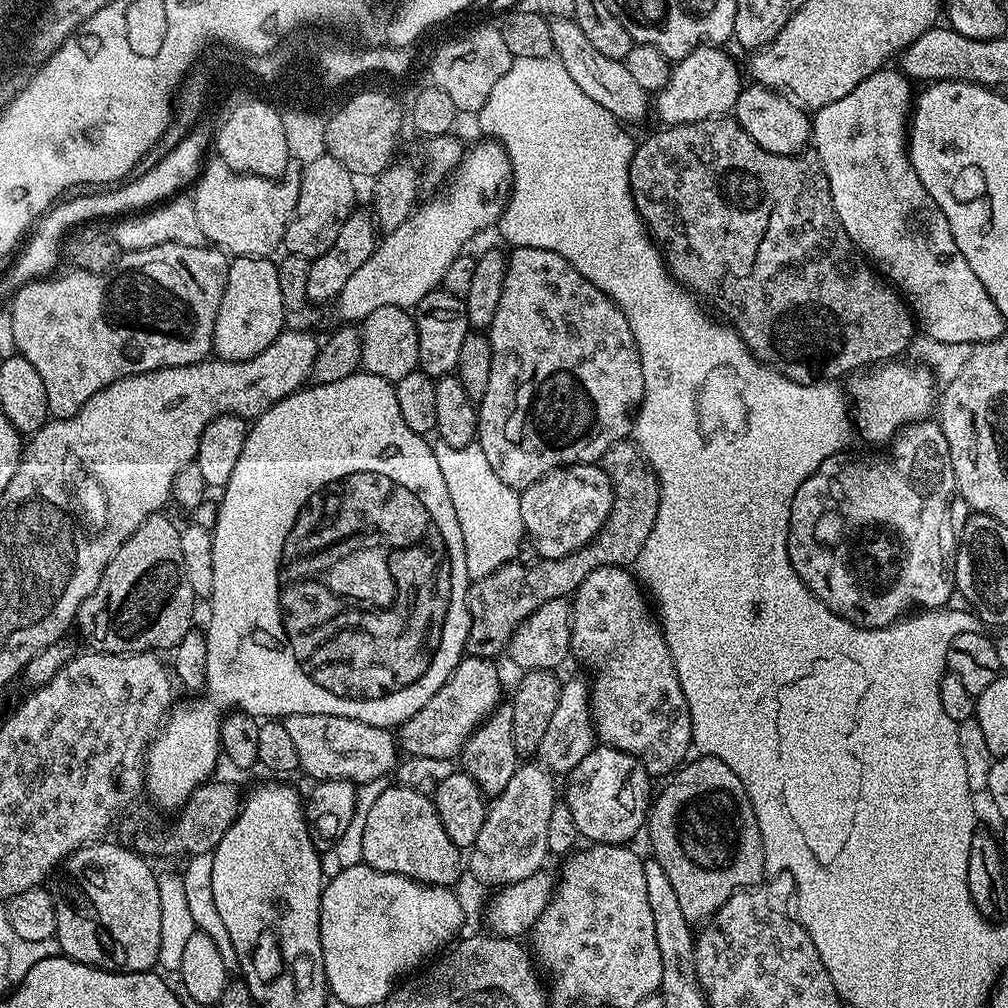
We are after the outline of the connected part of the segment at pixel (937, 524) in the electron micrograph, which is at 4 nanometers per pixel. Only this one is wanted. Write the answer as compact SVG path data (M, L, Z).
M935 419L919 420L916 424L903 429L891 441L891 448L892 456L837 454L826 458L826 462L822 462L822 466L818 466L818 470L814 470L814 474L810 474L810 478L806 478L806 482L802 482L802 486L798 486L798 494L794 494L790 506L788 553L794 570L800 576L800 581L817 598L826 602L826 606L830 606L830 610L834 610L834 614L846 618L857 628L884 628L887 624L896 623L897 620L913 610L931 610L945 607L954 591L958 537L970 515L967 502L960 497L960 491L956 489L956 479L946 446L946 438Z

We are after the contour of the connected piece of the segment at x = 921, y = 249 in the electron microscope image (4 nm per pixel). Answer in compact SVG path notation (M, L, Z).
M885 66L858 82L846 98L838 98L838 102L830 102L830 106L815 109L810 120L810 140L814 148L816 144L814 155L826 170L834 210L846 234L875 265L879 275L891 281L896 291L906 298L919 331L937 342L985 344L1005 335L1006 318L994 306L994 300L986 294L986 286L978 282L974 270L970 270L970 262L962 258L962 250L958 250L958 242L954 242L954 234L950 234L946 214L942 214L934 198L930 198L910 162L907 134L910 105L914 100L911 87L913 85L903 72Z

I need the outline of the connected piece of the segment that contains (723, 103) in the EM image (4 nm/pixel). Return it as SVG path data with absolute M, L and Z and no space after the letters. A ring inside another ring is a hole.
M701 46L689 56L675 61L666 86L654 96L654 116L664 126L702 122L715 116L729 115L736 107L742 87L742 68L724 53L720 46Z

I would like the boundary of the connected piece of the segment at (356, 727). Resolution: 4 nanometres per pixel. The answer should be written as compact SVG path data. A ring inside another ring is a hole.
M294 714L283 717L282 723L294 741L299 771L313 776L313 781L350 780L363 786L389 775L398 764L398 740L389 729L330 714Z

